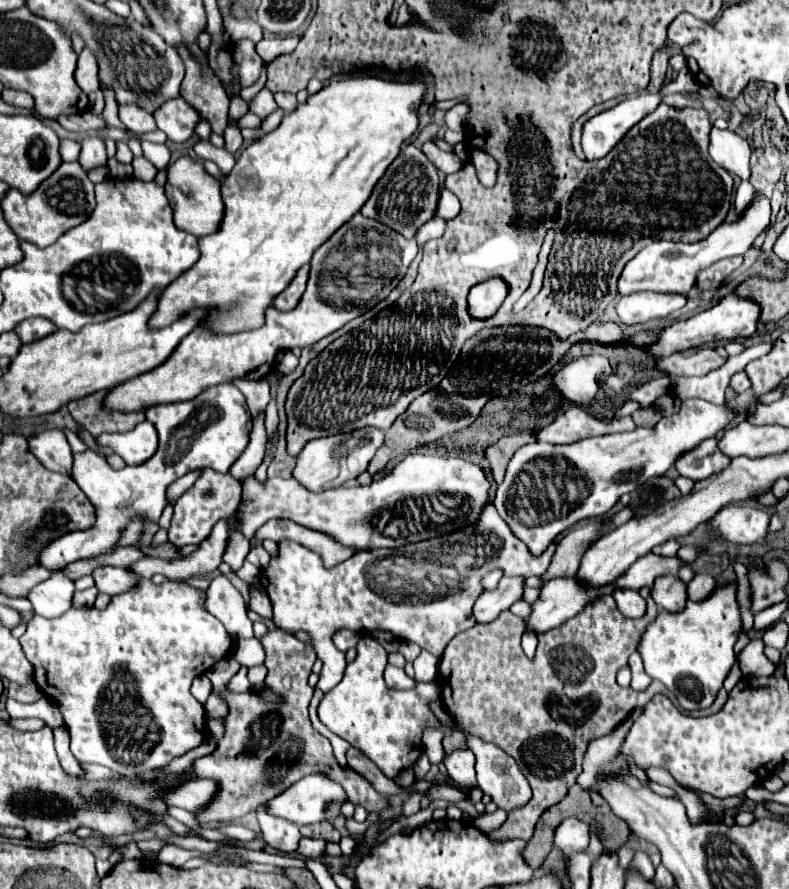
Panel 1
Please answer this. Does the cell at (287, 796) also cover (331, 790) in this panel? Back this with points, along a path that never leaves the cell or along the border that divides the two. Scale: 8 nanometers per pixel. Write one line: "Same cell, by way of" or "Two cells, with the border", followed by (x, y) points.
Same cell, by way of (309, 792)

